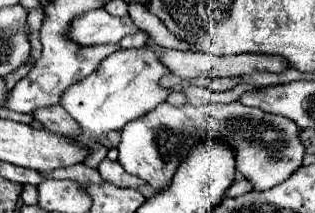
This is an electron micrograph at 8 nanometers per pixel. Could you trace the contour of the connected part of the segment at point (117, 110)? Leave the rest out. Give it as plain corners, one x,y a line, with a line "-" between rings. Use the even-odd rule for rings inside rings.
147,45
141,49
121,49
105,57
89,77
71,85
61,95
61,107
79,125
79,135
69,139
77,145
93,149
99,137
107,135
109,131
119,131
129,121
139,119
147,115
149,111
153,111
169,95
167,89
159,87
159,79
165,73
167,73
167,67
163,67
159,57
155,55
155,49

